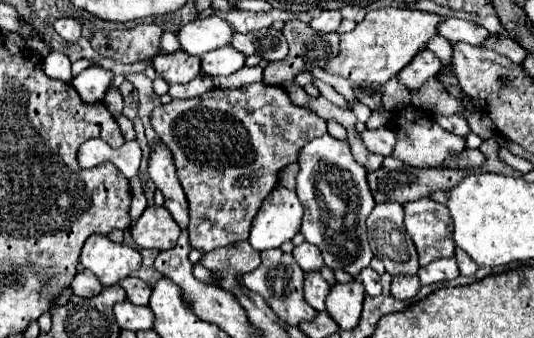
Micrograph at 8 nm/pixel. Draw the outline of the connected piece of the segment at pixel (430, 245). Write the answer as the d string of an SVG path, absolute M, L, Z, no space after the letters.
M428 198L406 202L404 226L418 250L420 266L426 266L438 258L454 256L452 218L444 204Z

